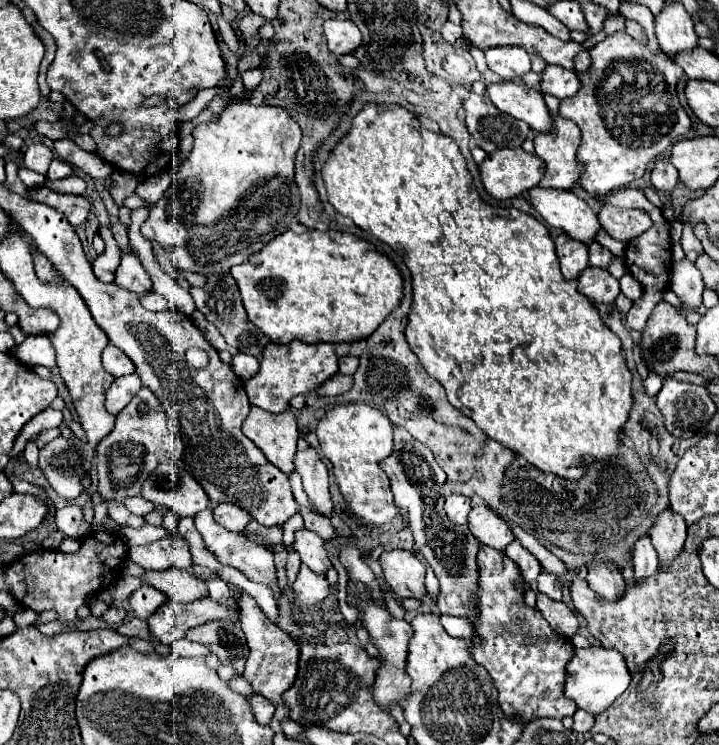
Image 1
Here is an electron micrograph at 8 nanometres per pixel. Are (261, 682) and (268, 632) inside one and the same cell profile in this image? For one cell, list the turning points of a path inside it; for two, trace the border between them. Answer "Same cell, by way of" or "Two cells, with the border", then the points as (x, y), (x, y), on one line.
Same cell, by way of (271, 649)

